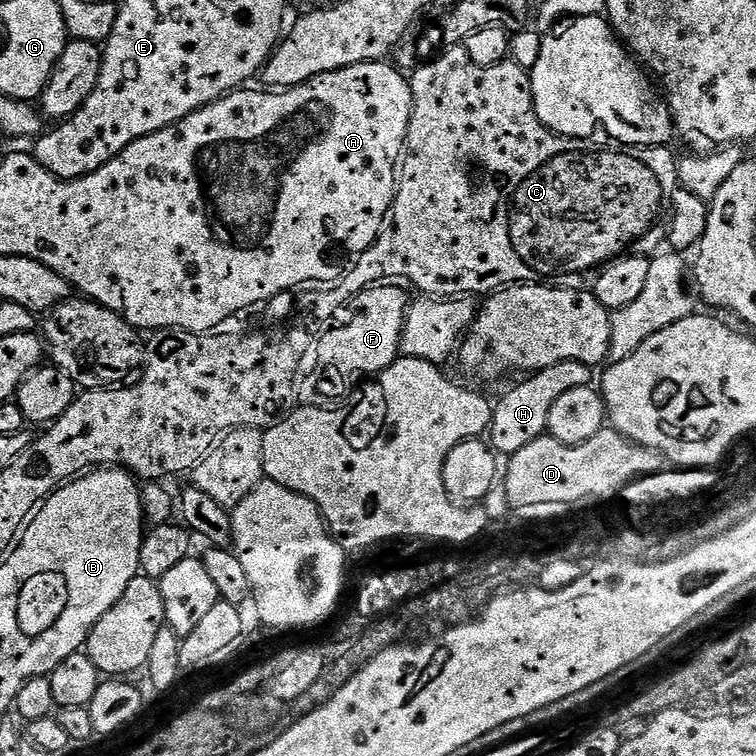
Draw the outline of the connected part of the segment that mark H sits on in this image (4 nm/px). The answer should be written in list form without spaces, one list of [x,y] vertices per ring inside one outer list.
[[[567,360],[554,366],[546,366],[541,372],[533,372],[523,377],[521,384],[516,384],[504,397],[495,401],[492,410],[492,427],[490,429],[490,444],[501,457],[510,458],[522,446],[530,446],[539,436],[548,431],[550,409],[554,402],[566,394],[566,390],[578,390],[589,387],[593,383],[593,365]]]

